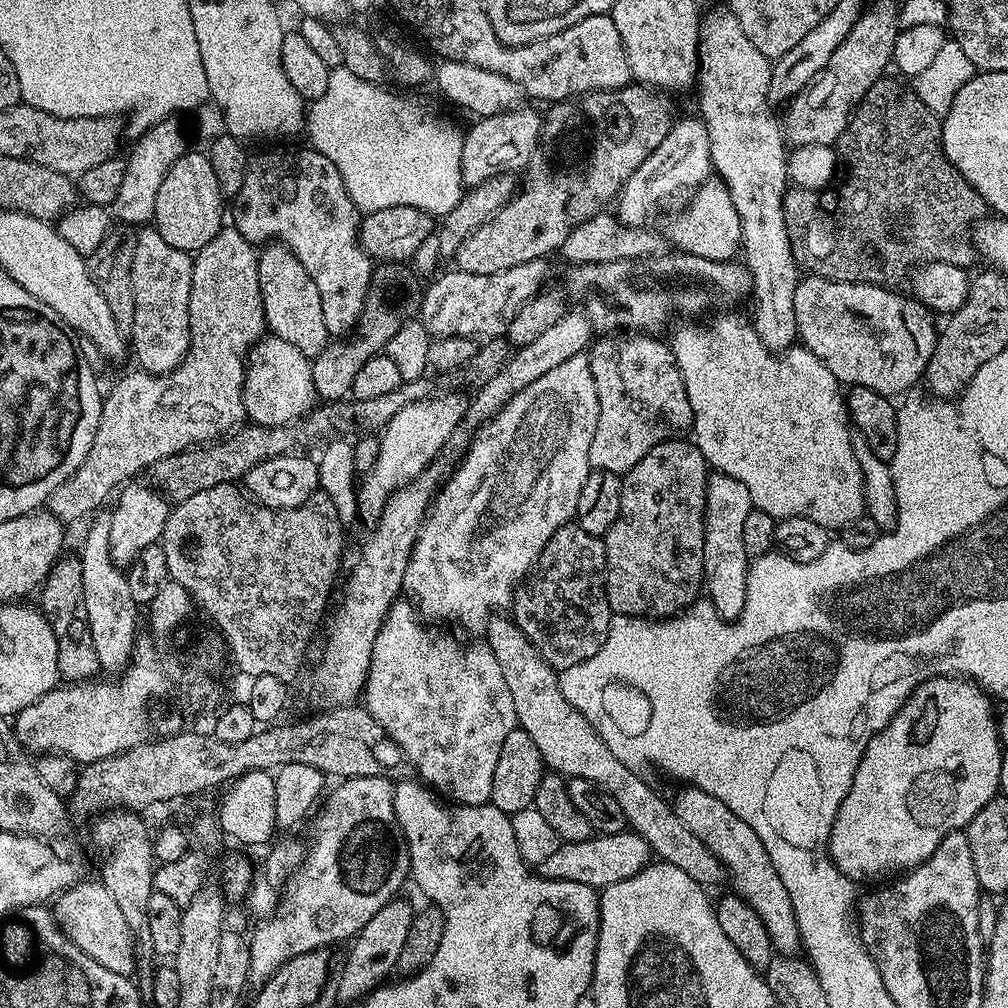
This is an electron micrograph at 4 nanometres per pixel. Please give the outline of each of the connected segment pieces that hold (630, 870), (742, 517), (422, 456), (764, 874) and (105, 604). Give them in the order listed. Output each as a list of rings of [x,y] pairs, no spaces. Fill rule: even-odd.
[[[625,830],[594,834],[590,839],[583,839],[582,842],[563,841],[554,853],[536,866],[536,872],[537,875],[548,880],[576,881],[600,890],[640,872],[648,866],[651,858],[649,844],[636,832]]]
[[[714,486],[712,496],[724,500],[706,500],[704,507],[704,584],[707,599],[718,610],[718,614],[729,622],[736,621],[742,614],[746,602],[746,586],[748,585],[748,566],[750,557],[746,550],[746,542],[742,540],[742,529],[746,527],[746,517],[754,507],[750,498],[750,490],[742,490],[736,486]],[[726,494],[736,494],[736,506],[726,510]]]
[[[448,392],[445,396],[433,394],[427,400],[410,402],[392,423],[382,429],[378,462],[374,470],[370,470],[358,488],[358,516],[362,521],[375,522],[380,519],[384,503],[405,484],[415,480],[424,473],[425,468],[437,459],[436,454],[443,448],[444,443],[451,438],[456,427],[461,427],[465,412],[468,411],[469,401]]]
[[[695,786],[681,787],[676,797],[671,797],[672,809],[686,822],[686,826],[724,864],[724,871],[730,877],[735,895],[740,896],[752,907],[762,920],[766,934],[773,949],[780,954],[796,954],[801,951],[800,931],[794,918],[794,906],[790,902],[790,894],[786,886],[782,886],[782,878],[778,878],[778,870],[770,862],[770,854],[766,854],[766,846],[762,846],[762,838],[754,834],[754,830],[726,802],[714,798],[714,794],[706,794],[706,790]]]
[[[108,510],[97,511],[91,517],[92,525],[84,536],[84,545],[78,549],[78,555],[82,562],[82,594],[86,594],[90,638],[94,638],[94,650],[98,650],[98,662],[105,673],[120,674],[132,659],[132,647],[138,639],[138,631],[136,632],[138,606],[134,598],[130,598],[130,582],[125,569],[119,568],[114,558],[110,558],[111,517],[112,513]]]

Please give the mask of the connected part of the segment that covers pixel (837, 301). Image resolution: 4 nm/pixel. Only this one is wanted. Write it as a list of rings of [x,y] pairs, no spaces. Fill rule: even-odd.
[[[815,274],[805,275],[794,290],[796,330],[799,343],[810,349],[841,385],[866,386],[878,394],[896,398],[899,392],[921,383],[930,362],[930,354],[936,345],[938,324],[936,328],[932,321],[933,313],[922,311],[920,301],[911,295],[899,296],[888,288],[876,287],[880,286],[869,286],[864,282],[847,284],[845,280],[828,280],[825,276]]]

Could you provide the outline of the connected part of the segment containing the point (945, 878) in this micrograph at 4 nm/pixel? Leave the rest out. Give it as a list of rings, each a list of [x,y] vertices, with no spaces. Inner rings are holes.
[[[967,831],[947,832],[930,858],[892,882],[889,888],[880,888],[859,901],[858,931],[878,970],[884,968],[884,972],[888,972],[886,990],[890,990],[890,998],[896,996],[894,1002],[900,1000],[900,1004],[904,1004],[904,992],[924,992],[920,964],[916,964],[920,956],[916,956],[916,936],[912,936],[912,928],[940,928],[940,908],[961,907],[968,914],[980,905],[982,889],[974,874]],[[892,972],[900,976],[900,984],[892,980]]]

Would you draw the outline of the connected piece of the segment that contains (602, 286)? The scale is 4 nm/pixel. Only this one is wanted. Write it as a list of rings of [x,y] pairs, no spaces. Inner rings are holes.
[[[681,250],[673,251],[664,257],[576,264],[568,269],[570,269],[568,277],[564,280],[565,286],[568,287],[567,295],[569,297],[572,295],[574,299],[584,303],[582,305],[584,315],[592,323],[593,329],[600,334],[612,334],[617,330],[635,330],[640,334],[656,334],[675,312],[704,312],[711,304],[716,307],[716,310],[720,310],[725,306],[736,306],[739,300],[747,301],[752,295],[752,276],[743,263],[698,258]]]

